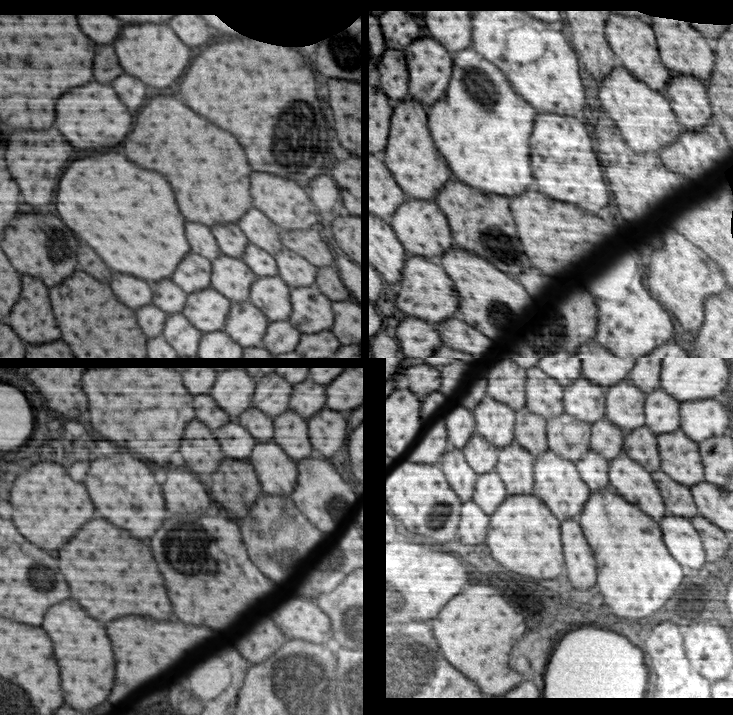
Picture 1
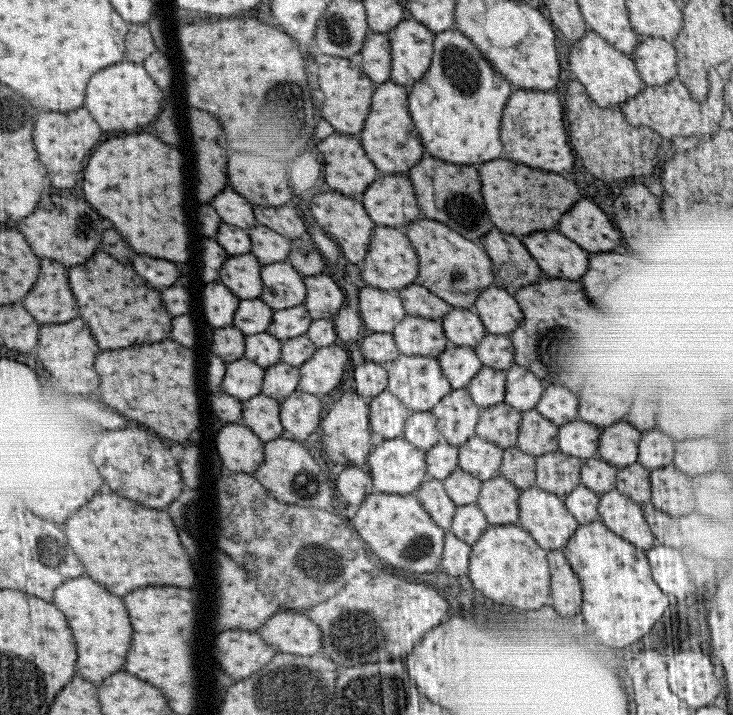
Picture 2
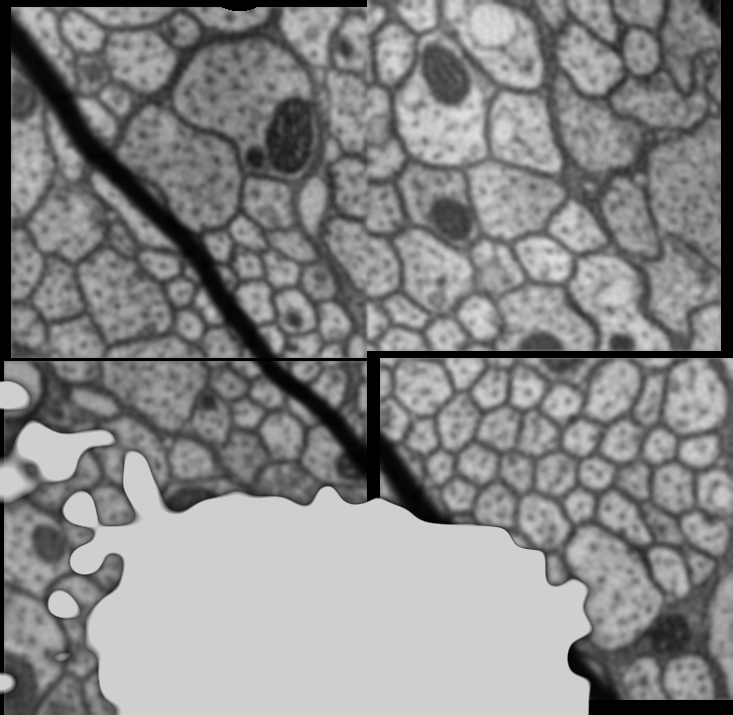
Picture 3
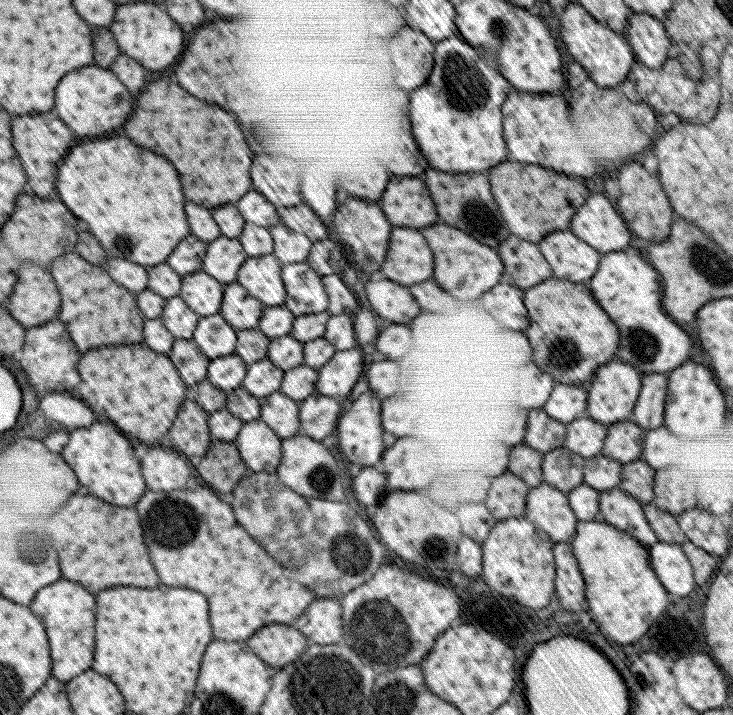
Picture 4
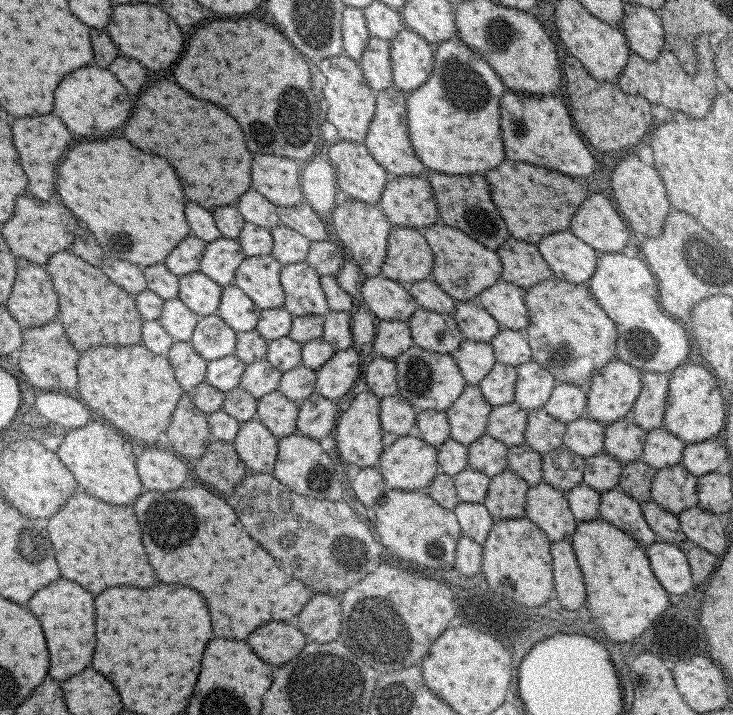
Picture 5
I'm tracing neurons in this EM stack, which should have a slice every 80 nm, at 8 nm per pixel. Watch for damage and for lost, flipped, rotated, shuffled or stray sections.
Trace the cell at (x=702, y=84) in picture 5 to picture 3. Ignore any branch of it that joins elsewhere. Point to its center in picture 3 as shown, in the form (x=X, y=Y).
(x=655, y=100)

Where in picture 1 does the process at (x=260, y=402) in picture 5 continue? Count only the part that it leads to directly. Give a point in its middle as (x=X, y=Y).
(x=289, y=430)

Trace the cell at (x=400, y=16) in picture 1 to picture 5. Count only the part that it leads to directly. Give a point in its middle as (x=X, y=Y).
(x=382, y=22)

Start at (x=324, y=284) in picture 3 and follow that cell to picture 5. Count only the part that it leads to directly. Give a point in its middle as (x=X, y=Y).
(x=324, y=257)

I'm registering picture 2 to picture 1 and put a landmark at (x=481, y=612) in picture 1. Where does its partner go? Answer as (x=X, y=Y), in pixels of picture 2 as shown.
(x=461, y=644)

